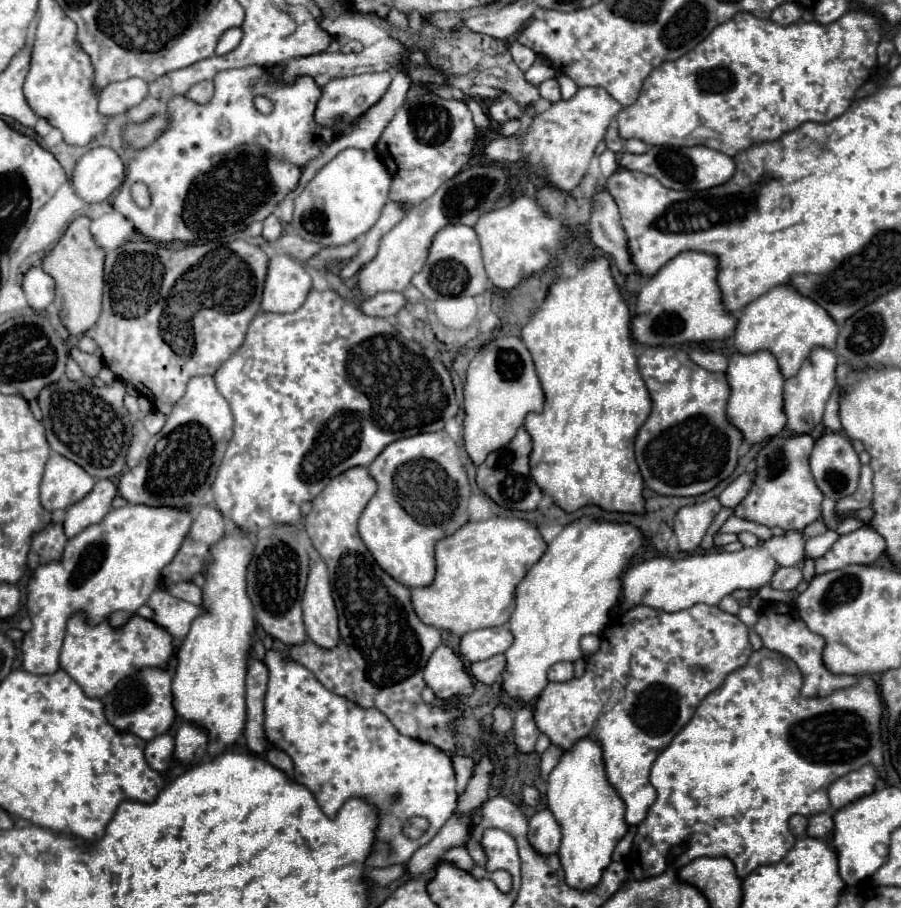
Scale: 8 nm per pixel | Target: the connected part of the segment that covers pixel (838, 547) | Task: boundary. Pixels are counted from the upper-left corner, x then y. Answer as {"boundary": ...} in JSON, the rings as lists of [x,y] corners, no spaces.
{"boundary":[[[863,526],[851,534],[841,536],[829,548],[829,552],[815,562],[815,574],[829,572],[833,568],[845,568],[849,564],[873,564],[883,552],[885,540],[869,526]]]}

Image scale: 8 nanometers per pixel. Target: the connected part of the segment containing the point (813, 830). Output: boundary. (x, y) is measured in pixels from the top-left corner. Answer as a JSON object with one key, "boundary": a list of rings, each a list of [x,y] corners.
{"boundary":[[[817,814],[809,818],[809,826],[807,826],[807,836],[811,838],[825,838],[829,832],[833,830],[833,820],[831,814]]]}

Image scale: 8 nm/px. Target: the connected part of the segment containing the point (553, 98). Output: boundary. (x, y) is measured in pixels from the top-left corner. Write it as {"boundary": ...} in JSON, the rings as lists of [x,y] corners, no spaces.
{"boundary":[[[545,80],[545,82],[541,82],[537,88],[539,88],[541,98],[545,98],[545,100],[549,100],[549,102],[557,102],[557,100],[561,100],[559,84],[557,84],[555,80]]]}

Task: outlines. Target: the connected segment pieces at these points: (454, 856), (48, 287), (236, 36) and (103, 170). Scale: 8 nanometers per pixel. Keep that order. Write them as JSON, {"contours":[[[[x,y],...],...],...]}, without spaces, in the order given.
{"contours":[[[[453,848],[453,852],[445,852],[445,856],[443,856],[441,860],[451,862],[451,864],[455,864],[457,868],[467,870],[467,872],[471,872],[471,870],[475,868],[475,862],[473,862],[473,858],[469,856],[467,848]]],[[[29,268],[23,278],[23,292],[33,310],[45,310],[55,298],[55,280],[43,268]]],[[[229,28],[229,30],[225,30],[223,36],[221,36],[219,42],[217,42],[215,54],[227,54],[227,52],[231,52],[233,48],[237,48],[237,44],[241,42],[241,36],[243,36],[241,28]]],[[[91,148],[73,168],[71,184],[85,202],[107,200],[123,182],[125,166],[111,148]]]]}

